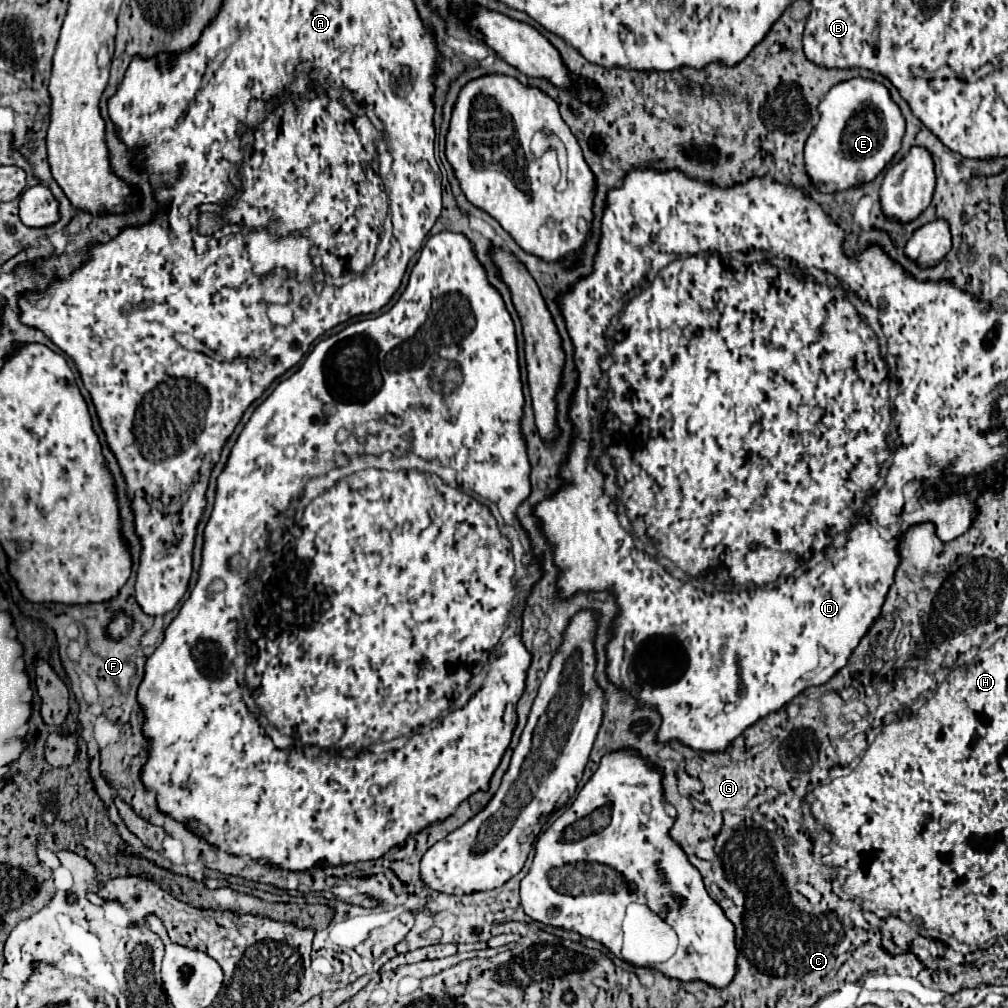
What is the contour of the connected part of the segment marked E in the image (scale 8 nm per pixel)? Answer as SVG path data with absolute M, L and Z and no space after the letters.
M854 78L840 82L822 98L820 120L804 146L806 174L822 192L838 192L872 182L900 150L904 118L880 82Z

